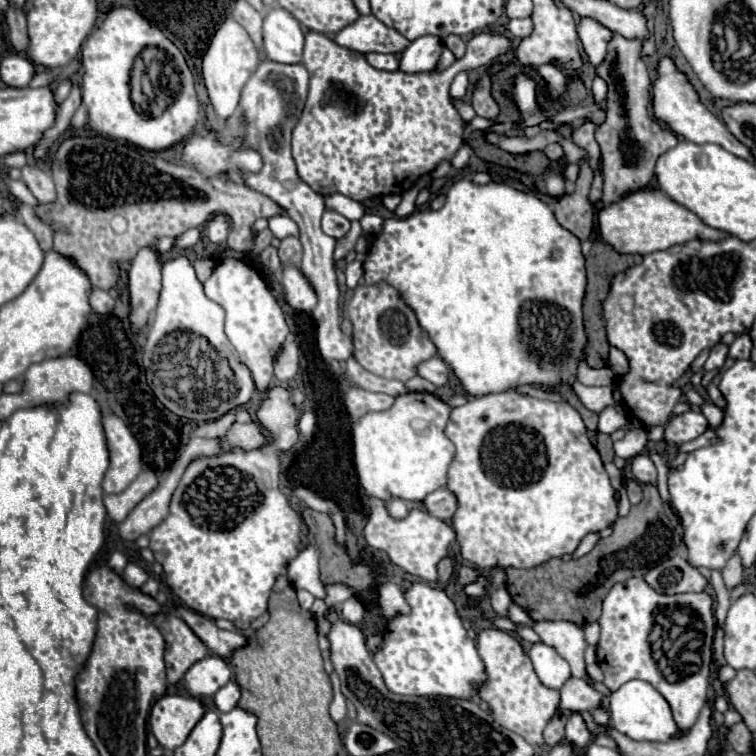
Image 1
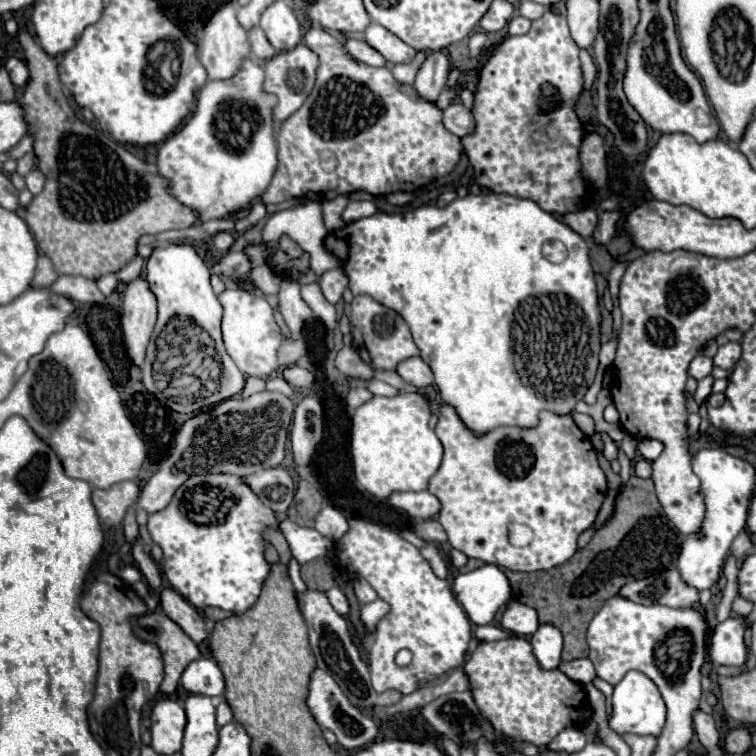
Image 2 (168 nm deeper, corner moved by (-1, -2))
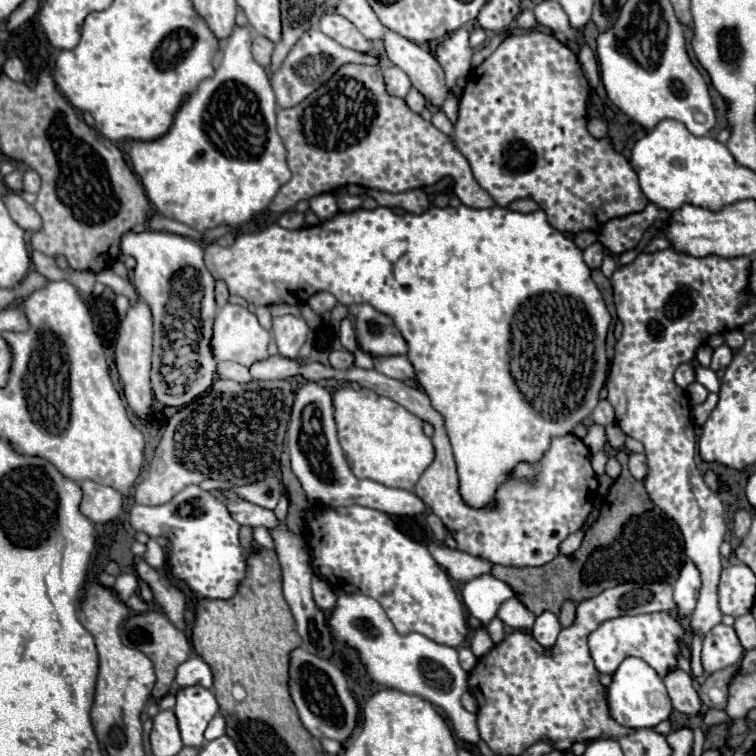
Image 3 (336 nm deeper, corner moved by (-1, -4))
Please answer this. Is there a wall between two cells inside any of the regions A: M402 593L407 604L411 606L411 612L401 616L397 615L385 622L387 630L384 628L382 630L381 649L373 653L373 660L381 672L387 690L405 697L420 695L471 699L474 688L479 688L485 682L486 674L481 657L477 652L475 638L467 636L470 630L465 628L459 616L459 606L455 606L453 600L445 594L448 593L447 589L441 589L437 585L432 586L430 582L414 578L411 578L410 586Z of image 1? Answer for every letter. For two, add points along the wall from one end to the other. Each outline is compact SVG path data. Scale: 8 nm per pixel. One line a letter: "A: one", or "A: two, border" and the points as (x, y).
A: one

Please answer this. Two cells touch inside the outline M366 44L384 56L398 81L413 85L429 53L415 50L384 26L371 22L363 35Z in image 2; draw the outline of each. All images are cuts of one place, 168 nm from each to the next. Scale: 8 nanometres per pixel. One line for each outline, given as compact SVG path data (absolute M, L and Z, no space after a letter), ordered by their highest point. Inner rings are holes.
M373 21L366 28L363 38L366 44L384 56L390 66L410 62L413 55L416 55L415 48L408 46L398 36Z
M416 51L416 55L413 55L410 62L391 66L392 74L394 74L394 77L396 77L398 81L403 82L404 84L413 85L416 74L419 73L420 67L422 67L423 62L428 58L428 55L429 53L425 51Z

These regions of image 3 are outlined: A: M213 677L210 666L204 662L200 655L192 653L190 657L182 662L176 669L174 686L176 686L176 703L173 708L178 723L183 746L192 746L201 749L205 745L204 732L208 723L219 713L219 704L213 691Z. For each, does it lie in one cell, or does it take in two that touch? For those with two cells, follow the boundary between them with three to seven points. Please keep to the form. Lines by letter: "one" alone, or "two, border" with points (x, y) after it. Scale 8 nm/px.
A: two, border (176, 688), (197, 684), (210, 689)

